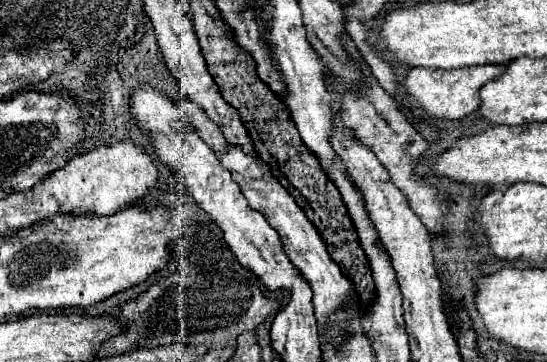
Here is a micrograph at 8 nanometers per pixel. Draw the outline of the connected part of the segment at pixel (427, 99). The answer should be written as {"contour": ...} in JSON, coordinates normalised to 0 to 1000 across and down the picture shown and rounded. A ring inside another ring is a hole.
{"contour":[[[885,177],[885,182],[859,182],[859,188],[830,188],[830,193],[786,193],[786,188],[750,188],[739,215],[742,265],[753,287],[761,287],[768,304],[786,315],[790,326],[808,331],[837,331],[852,315],[874,304],[878,271],[874,243],[918,204],[914,177]]]}

